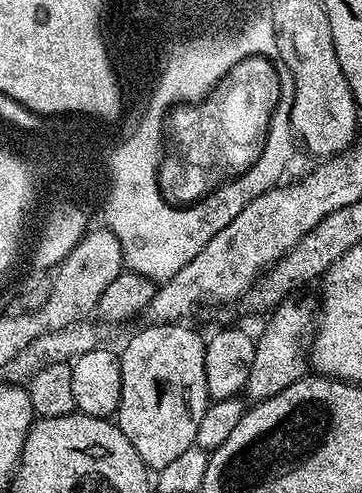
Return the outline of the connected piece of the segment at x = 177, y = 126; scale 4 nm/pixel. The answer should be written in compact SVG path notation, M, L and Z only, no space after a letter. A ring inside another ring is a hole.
M258 53L238 58L202 101L182 103L168 111L165 139L173 156L166 156L157 170L158 189L168 205L194 204L219 185L244 175L260 159L280 100L280 70L263 56Z

